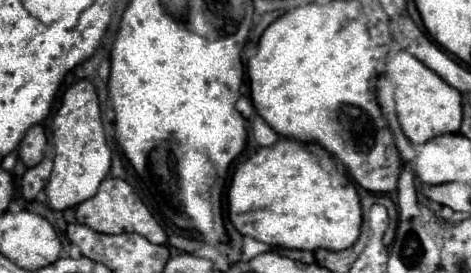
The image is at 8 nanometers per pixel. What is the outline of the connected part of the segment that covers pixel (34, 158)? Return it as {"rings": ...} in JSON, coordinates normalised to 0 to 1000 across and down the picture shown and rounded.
{"rings":[[[68,462],[68,476],[59,476],[59,491],[51,498],[51,513],[42,520],[42,542],[38,542],[38,564],[42,564],[47,593],[55,601],[55,615],[68,615],[89,593],[98,527],[102,527],[102,513],[93,491],[93,469]]]}

